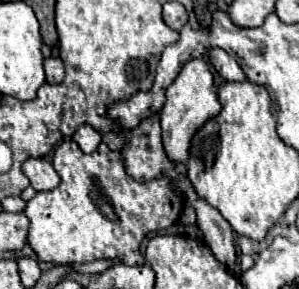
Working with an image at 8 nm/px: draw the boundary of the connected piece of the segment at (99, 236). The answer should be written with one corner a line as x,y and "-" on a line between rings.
66,140
54,152
54,170
60,176
60,184
54,190
38,192
28,200
24,214
30,220
28,244
36,252
40,262
54,264
84,264
100,258
118,256
124,264
144,264
140,254
140,242
146,234
166,230
174,224
174,190
166,178
150,182
134,182
122,166
120,152
112,152
104,142
92,152
84,154
76,142

